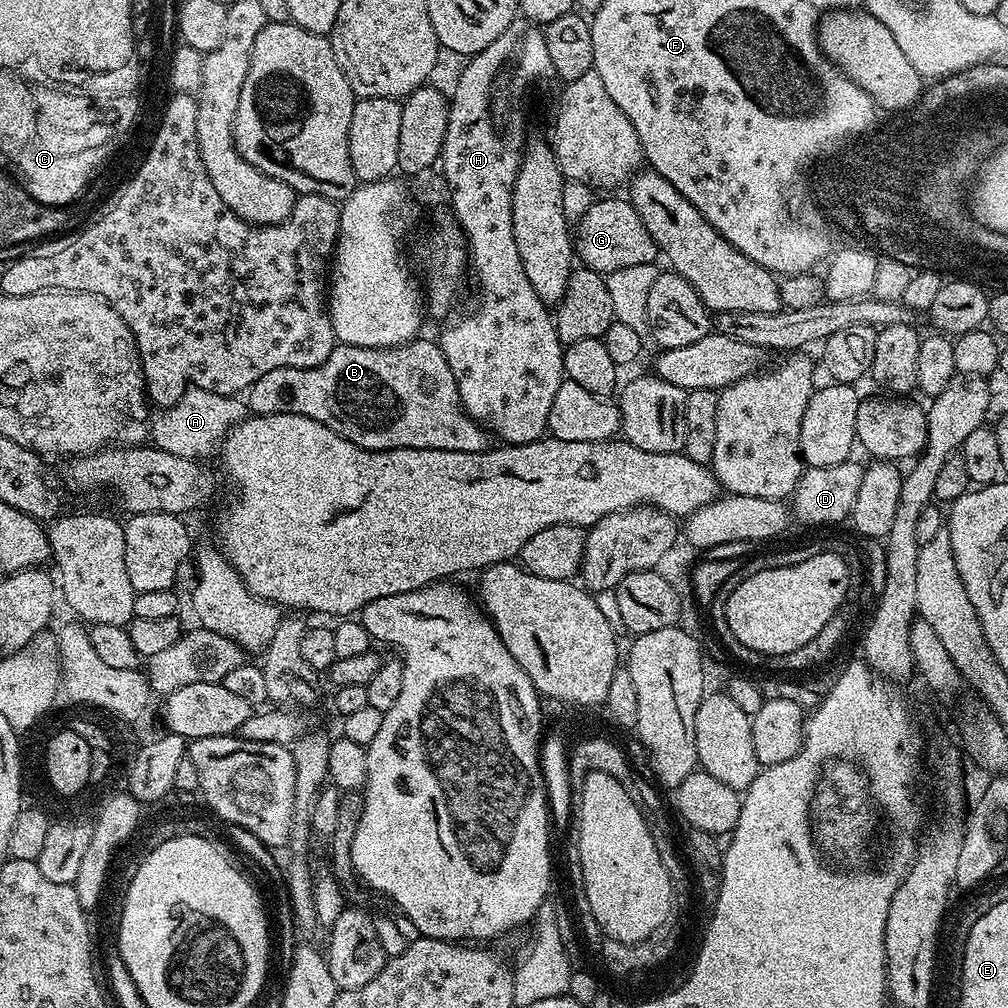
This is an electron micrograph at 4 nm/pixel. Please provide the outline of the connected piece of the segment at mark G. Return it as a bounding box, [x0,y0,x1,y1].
[574,199,658,274]

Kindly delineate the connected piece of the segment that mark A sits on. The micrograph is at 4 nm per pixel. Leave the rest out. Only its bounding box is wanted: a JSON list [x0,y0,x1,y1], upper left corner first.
[150,386,248,462]

